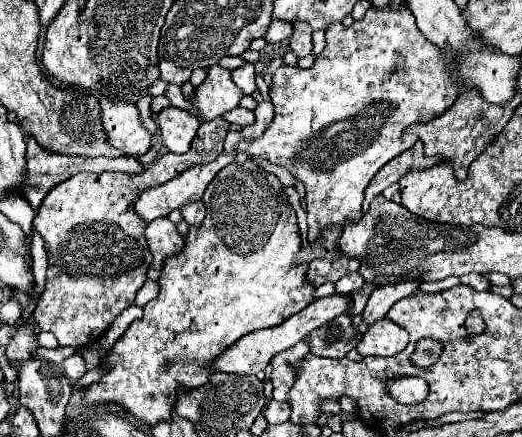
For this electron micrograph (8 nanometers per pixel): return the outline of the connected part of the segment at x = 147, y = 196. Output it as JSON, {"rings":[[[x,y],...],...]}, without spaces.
{"rings":[[[219,155],[215,161],[207,165],[191,167],[189,171],[183,171],[175,179],[147,189],[141,193],[141,197],[135,203],[135,213],[143,219],[147,225],[153,219],[167,217],[173,209],[181,209],[183,205],[189,205],[193,201],[199,201],[205,193],[205,187],[209,181],[229,163],[233,163],[235,155]]]}

